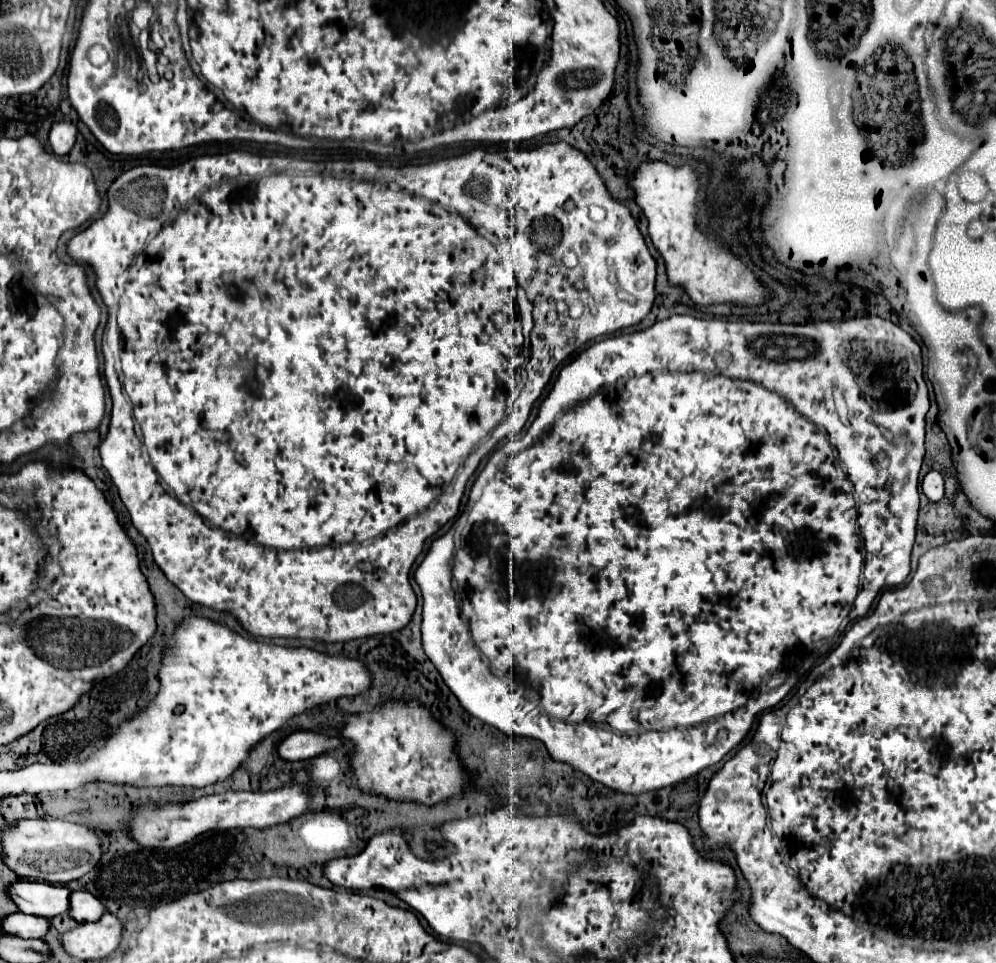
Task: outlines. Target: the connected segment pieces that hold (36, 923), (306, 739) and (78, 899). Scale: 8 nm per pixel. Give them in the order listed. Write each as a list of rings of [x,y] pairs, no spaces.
[[[12,913],[2,921],[2,933],[24,937],[24,939],[42,939],[48,931],[48,919],[24,913]]]
[[[300,731],[300,733],[288,735],[278,745],[278,755],[284,761],[300,761],[300,759],[320,755],[338,745],[342,745],[338,737],[326,737],[326,735],[318,735],[310,731]]]
[[[86,891],[70,893],[68,917],[72,917],[74,921],[78,921],[78,923],[98,921],[104,911],[106,911],[104,905],[100,905],[100,901],[96,901],[96,897],[92,897],[92,893],[86,893]]]

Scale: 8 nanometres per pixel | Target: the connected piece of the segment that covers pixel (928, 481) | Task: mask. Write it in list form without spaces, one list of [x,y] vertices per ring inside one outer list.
[[[930,471],[924,481],[922,481],[922,493],[930,499],[930,501],[940,501],[944,497],[944,479],[938,471]]]

